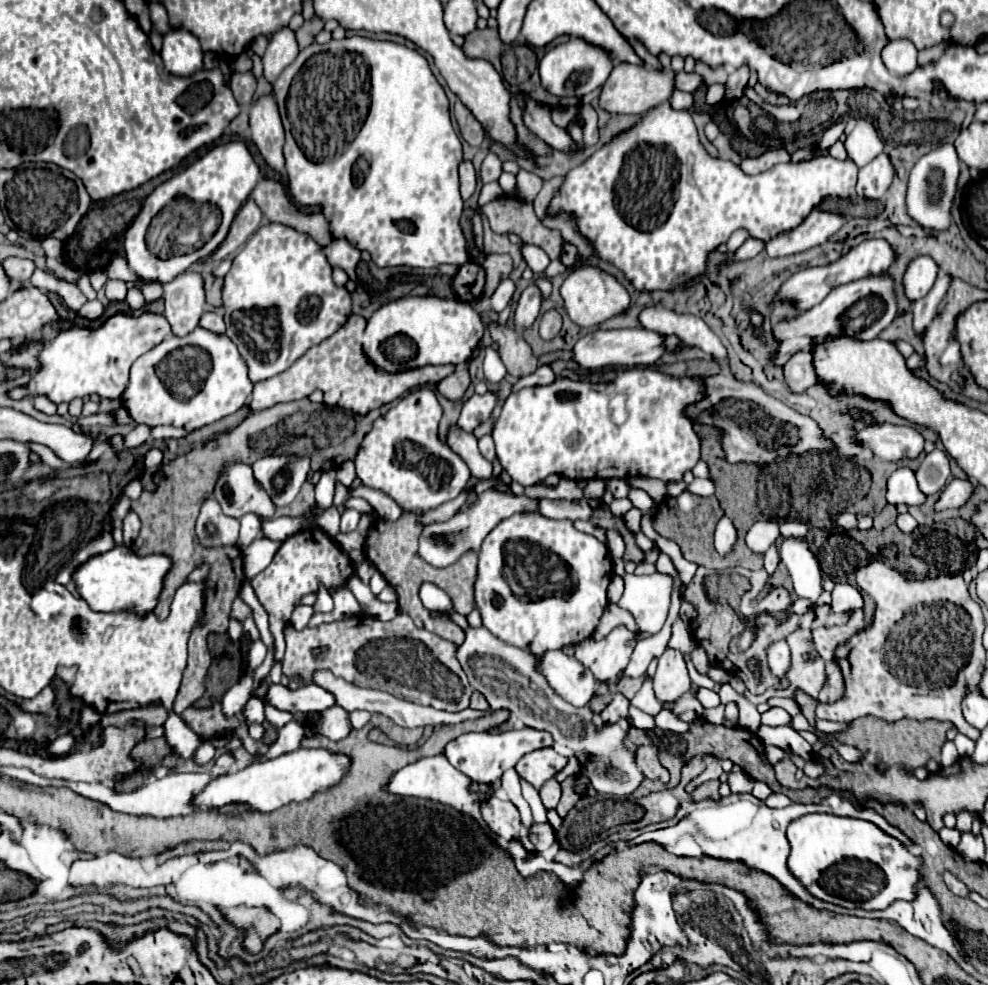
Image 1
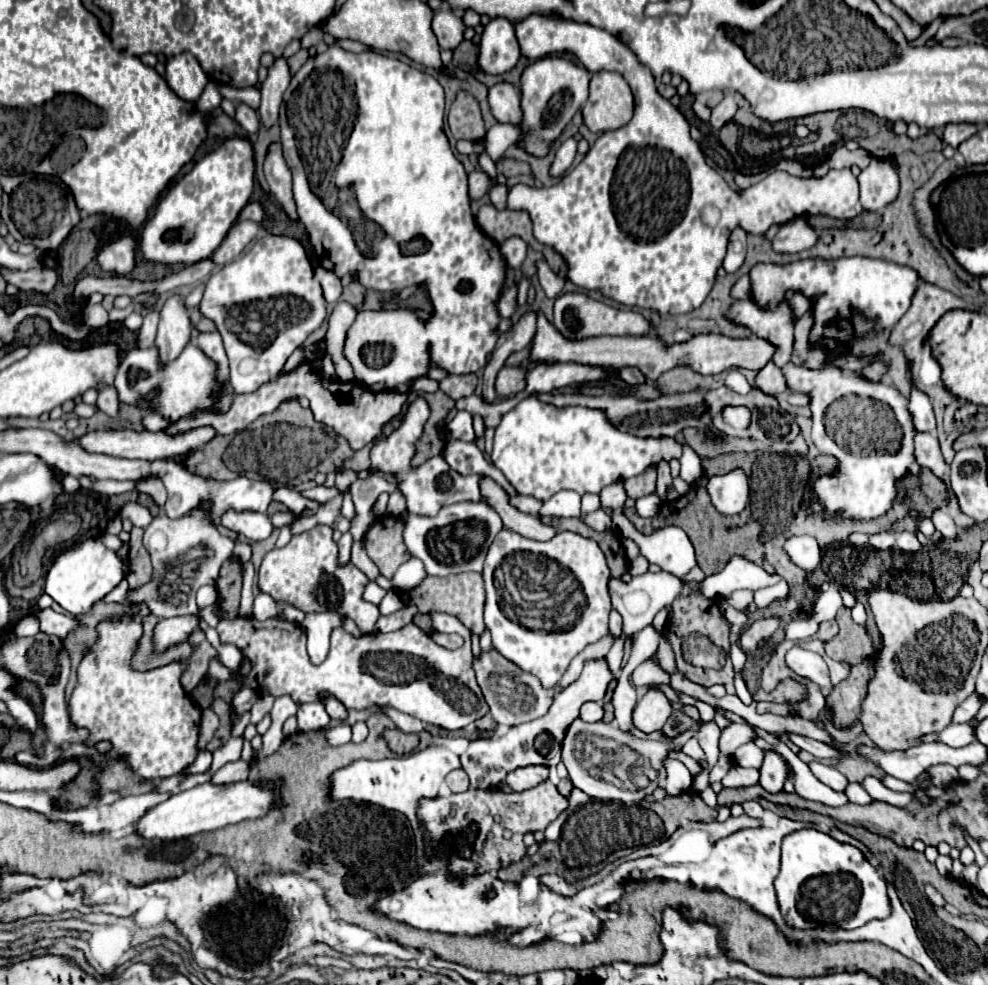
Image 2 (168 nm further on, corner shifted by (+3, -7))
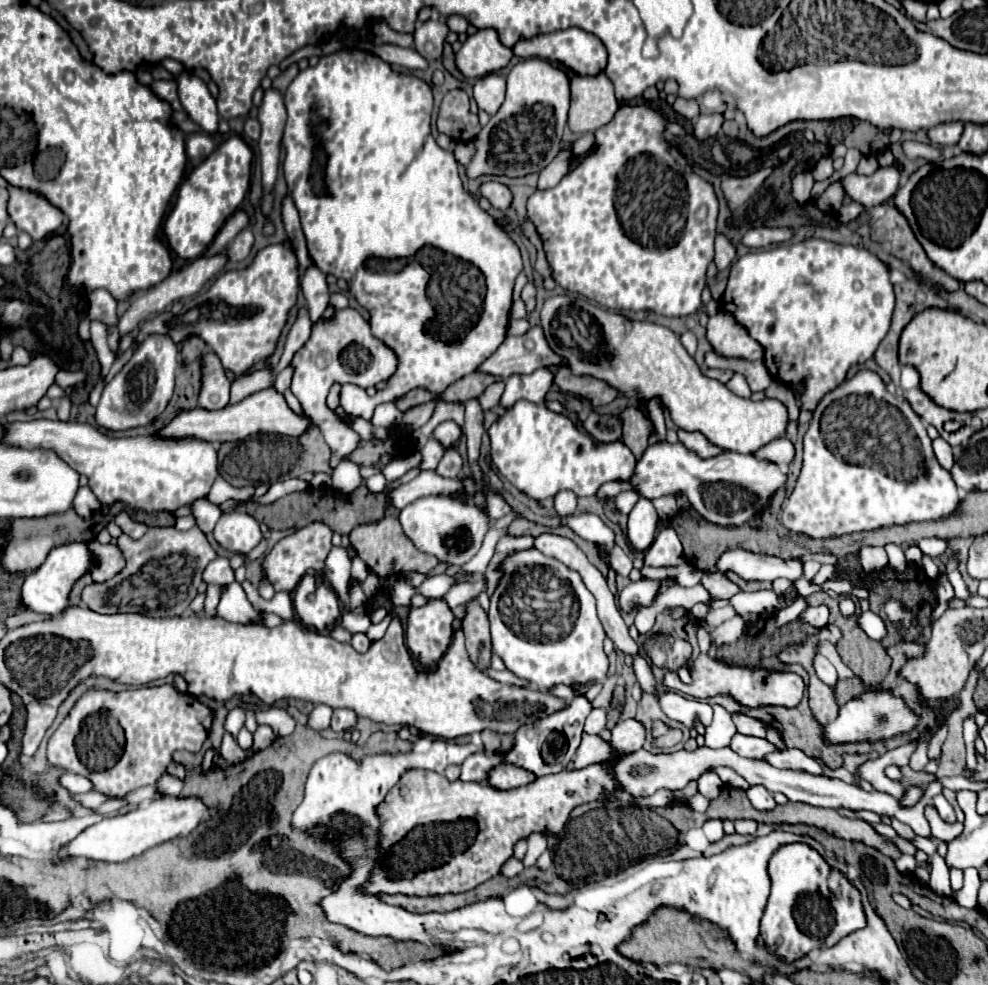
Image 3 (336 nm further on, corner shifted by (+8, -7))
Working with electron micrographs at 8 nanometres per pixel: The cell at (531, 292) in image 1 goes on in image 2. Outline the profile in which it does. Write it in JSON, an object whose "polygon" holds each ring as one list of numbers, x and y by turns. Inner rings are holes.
{"polygon":[[527,310,515,326,511,326,507,332,503,332,497,340,497,346,491,354,491,360,485,366,485,374,483,374,483,400,485,402,493,402,497,398,495,394,495,376,499,372,499,368,505,364,505,360,517,352,523,350,535,336,535,312]]}

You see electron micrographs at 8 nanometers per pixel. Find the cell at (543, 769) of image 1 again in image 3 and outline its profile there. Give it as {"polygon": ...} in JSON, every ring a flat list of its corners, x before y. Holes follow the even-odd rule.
{"polygon":[[500,764,498,768,492,768,488,776,488,784,498,790,512,790,518,786,526,786,534,780,536,776,532,772,526,772,524,768,518,768,514,764]]}

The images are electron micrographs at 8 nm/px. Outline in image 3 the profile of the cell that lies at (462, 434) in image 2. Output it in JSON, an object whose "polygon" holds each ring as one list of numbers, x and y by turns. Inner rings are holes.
{"polygon":[[442,422,442,424,438,424,436,426,436,430,432,432,432,436,434,436,434,440,438,440,444,448,452,448,454,446,454,442,460,438,460,426,456,424,456,422]]}

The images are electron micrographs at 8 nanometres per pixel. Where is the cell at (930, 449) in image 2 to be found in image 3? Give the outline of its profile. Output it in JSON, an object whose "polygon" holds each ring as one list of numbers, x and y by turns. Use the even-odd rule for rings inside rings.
{"polygon":[[936,438,936,440,934,440,934,454,936,454,938,462,942,464,942,468,950,470,950,468,954,466,954,454,952,454,952,446,950,446,946,440,942,440,942,438]]}

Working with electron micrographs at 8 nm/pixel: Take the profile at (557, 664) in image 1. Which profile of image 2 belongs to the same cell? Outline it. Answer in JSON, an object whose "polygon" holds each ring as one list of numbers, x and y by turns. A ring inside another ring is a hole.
{"polygon":[[587,702,587,704,583,704,579,718,585,720,585,722,601,720,603,718,603,702]]}

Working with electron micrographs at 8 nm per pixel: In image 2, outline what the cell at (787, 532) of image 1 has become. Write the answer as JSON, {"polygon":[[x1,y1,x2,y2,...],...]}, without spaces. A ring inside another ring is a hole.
{"polygon":[[791,536,785,540,783,550,803,570,815,570,821,562,821,552,811,536]]}

